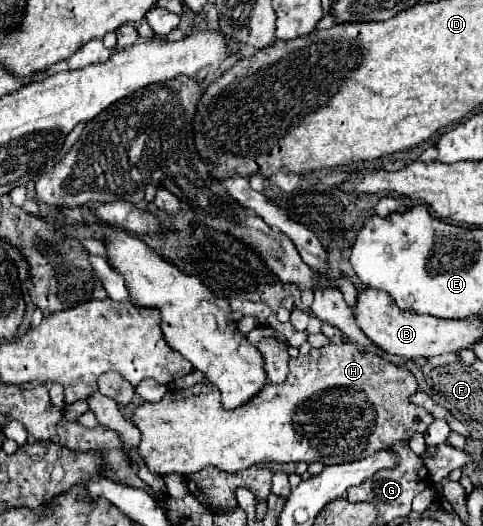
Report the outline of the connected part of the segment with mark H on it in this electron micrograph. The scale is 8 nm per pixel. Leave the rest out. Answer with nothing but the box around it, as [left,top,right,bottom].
[130,342,434,476]

